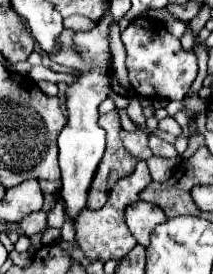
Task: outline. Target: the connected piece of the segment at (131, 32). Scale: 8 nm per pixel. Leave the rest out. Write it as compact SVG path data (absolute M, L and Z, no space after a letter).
M137 17L121 33L121 41L127 51L127 71L131 89L139 97L151 101L163 97L169 101L181 101L197 77L197 57L193 51L183 51L181 43L171 37L163 23L147 17Z

